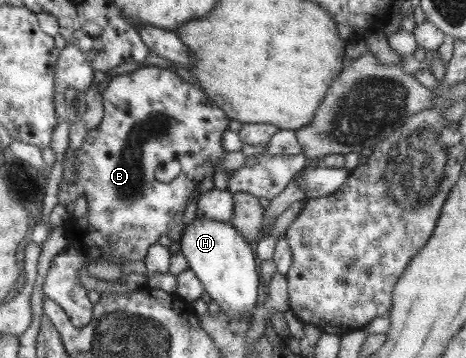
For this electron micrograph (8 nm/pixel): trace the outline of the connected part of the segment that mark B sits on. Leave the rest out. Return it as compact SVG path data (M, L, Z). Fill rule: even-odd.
M156 65L140 67L131 72L125 72L115 76L106 76L100 93L103 104L102 121L93 130L87 130L83 143L80 145L80 148L75 150L75 157L72 163L72 166L74 166L74 176L76 176L75 180L72 183L61 180L58 184L56 194L58 204L62 204L64 207L68 206L70 202L74 202L78 196L84 195L87 208L84 220L86 220L86 224L90 224L90 228L88 228L88 226L75 224L78 218L73 217L70 218L70 223L63 226L64 238L67 239L67 245L50 261L49 269L46 272L44 283L41 287L43 296L46 298L50 297L56 304L60 305L60 309L64 311L74 328L83 328L84 325L92 320L91 309L93 304L88 300L86 292L84 292L84 288L79 282L79 270L86 266L86 260L94 260L94 258L96 258L96 246L98 246L98 258L100 258L100 260L112 262L112 256L114 256L114 258L118 258L118 260L136 262L136 260L143 261L145 259L148 248L154 243L157 243L160 236L167 236L171 241L178 241L183 232L182 213L184 212L184 208L186 208L186 204L189 203L189 198L191 198L193 190L197 188L197 184L199 184L205 176L209 176L211 172L216 171L215 168L217 168L219 160L224 156L225 150L220 143L220 138L222 138L222 132L228 128L229 123L229 119L226 113L223 112L223 109L216 105L214 101L210 100L198 85L184 81L182 77L176 75L174 70L161 68ZM172 160L176 160L176 162L180 164L180 172L178 175L167 183L156 180L154 170L166 164L166 162L172 162Z

